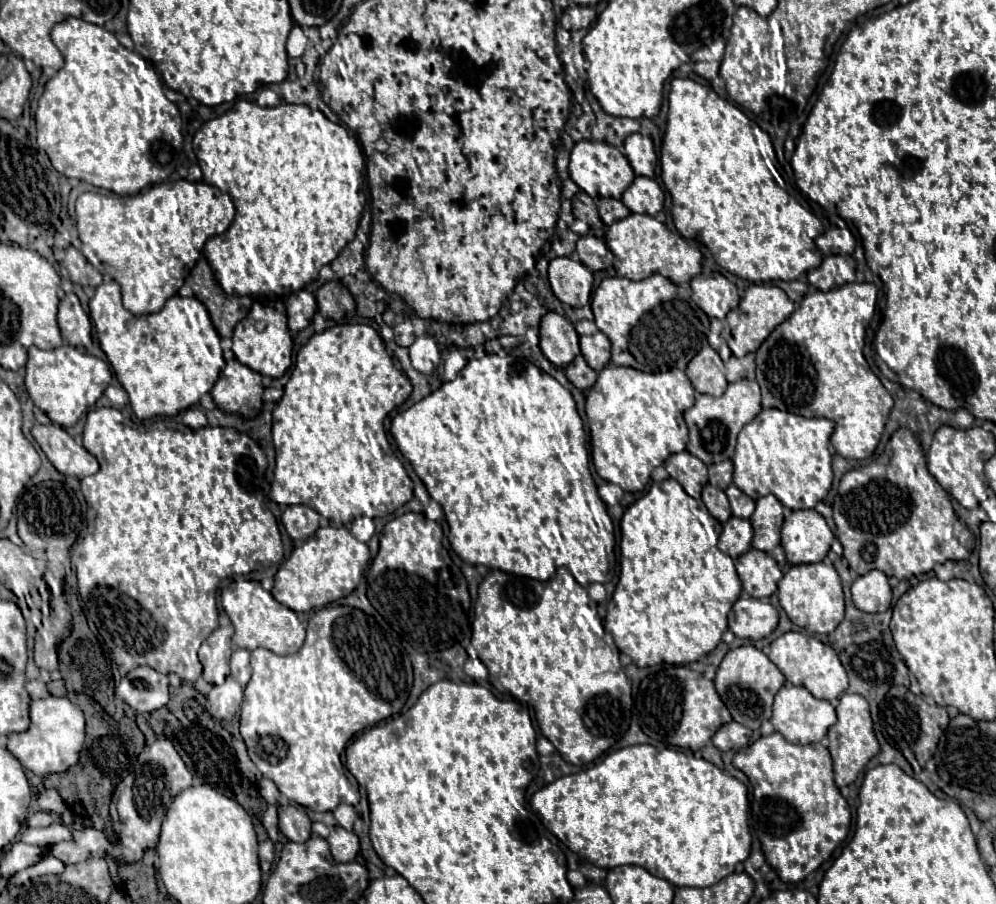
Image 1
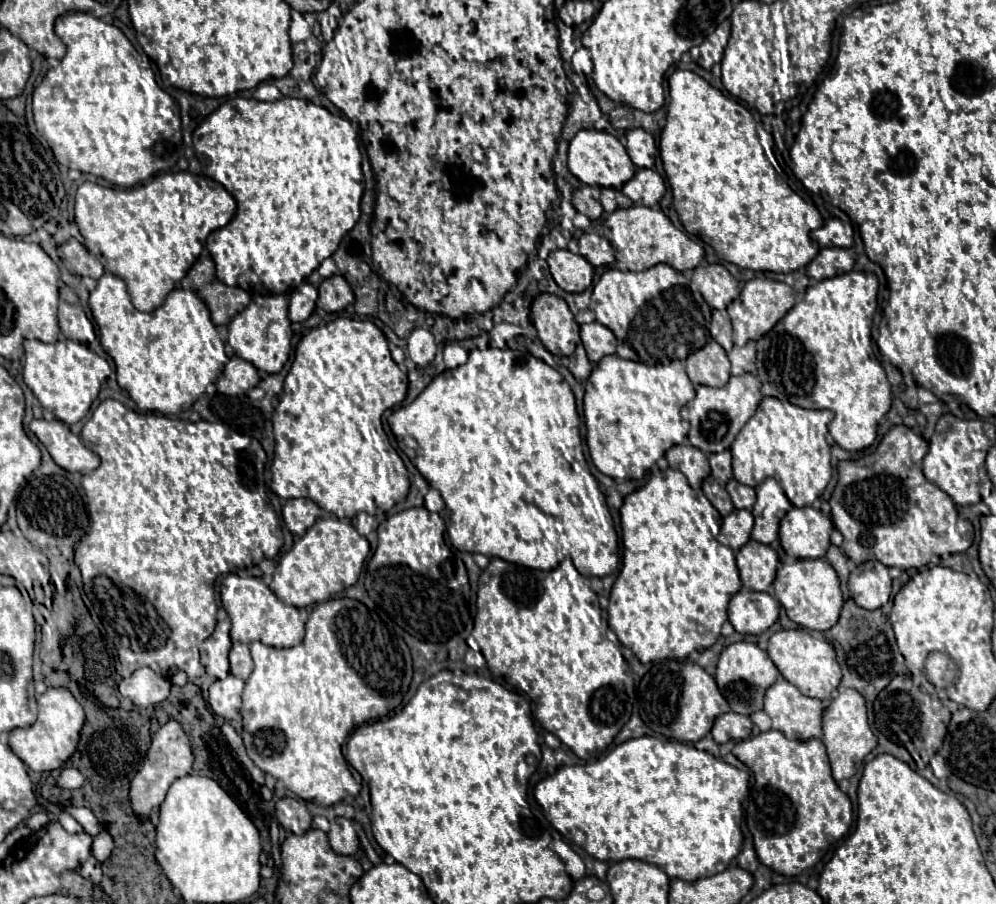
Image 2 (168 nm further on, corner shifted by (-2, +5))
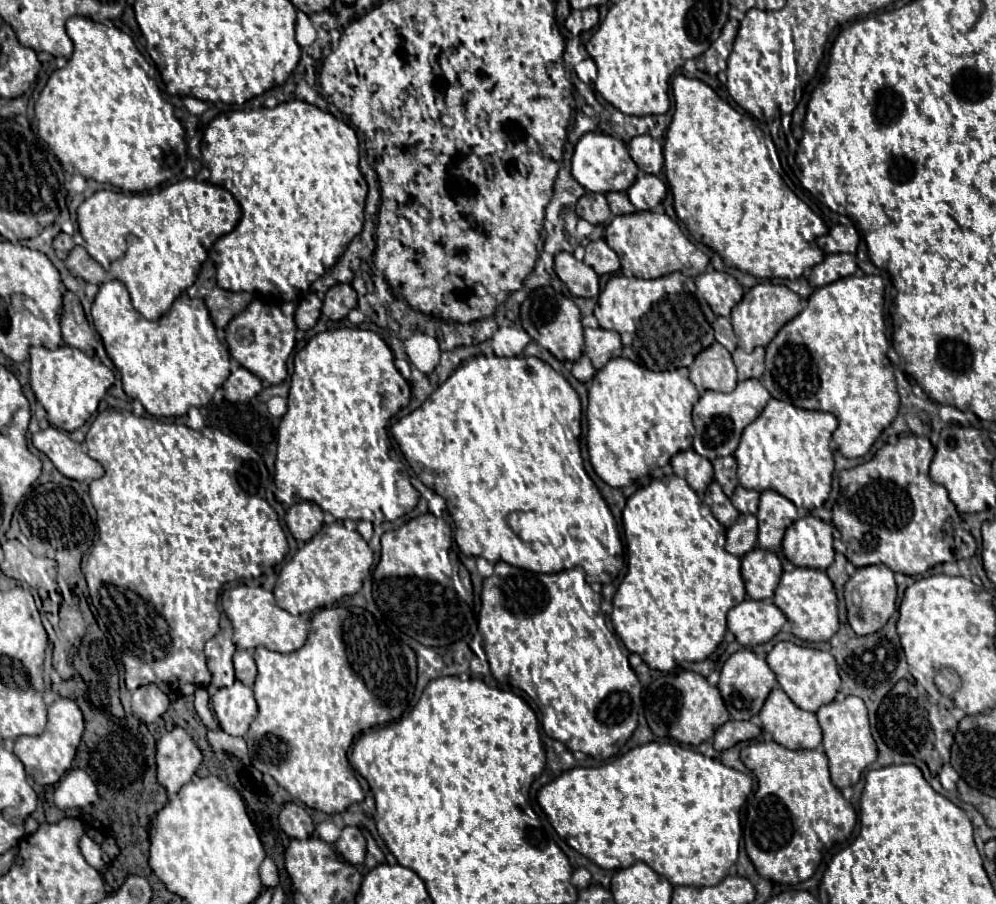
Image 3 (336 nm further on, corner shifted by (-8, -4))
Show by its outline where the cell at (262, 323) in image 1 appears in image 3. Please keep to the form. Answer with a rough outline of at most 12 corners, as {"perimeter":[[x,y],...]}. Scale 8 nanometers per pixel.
{"perimeter":[[253,299],[225,327],[239,365],[277,385],[295,347],[295,305]]}

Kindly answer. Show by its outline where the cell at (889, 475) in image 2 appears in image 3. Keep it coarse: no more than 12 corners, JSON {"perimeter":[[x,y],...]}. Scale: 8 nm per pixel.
{"perimeter":[[901,435],[839,473],[855,567],[919,575],[976,542],[933,445]]}

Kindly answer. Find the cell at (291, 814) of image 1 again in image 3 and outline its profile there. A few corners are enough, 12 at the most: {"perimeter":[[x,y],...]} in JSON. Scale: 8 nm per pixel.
{"perimeter":[[285,803],[279,825],[291,839],[307,839],[315,829],[309,813]]}

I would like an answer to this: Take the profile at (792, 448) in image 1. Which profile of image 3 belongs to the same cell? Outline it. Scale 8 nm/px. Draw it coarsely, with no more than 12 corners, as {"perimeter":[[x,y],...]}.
{"perimeter":[[769,399],[739,483],[807,511],[831,493],[833,413]]}

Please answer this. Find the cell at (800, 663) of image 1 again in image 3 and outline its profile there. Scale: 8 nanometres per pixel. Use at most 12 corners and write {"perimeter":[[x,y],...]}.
{"perimeter":[[777,643],[767,663],[787,697],[815,713],[841,679],[831,653]]}

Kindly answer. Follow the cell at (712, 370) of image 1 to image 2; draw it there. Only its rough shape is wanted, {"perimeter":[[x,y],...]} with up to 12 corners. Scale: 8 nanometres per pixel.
{"perimeter":[[713,340],[685,360],[693,384],[721,388],[731,376]]}

